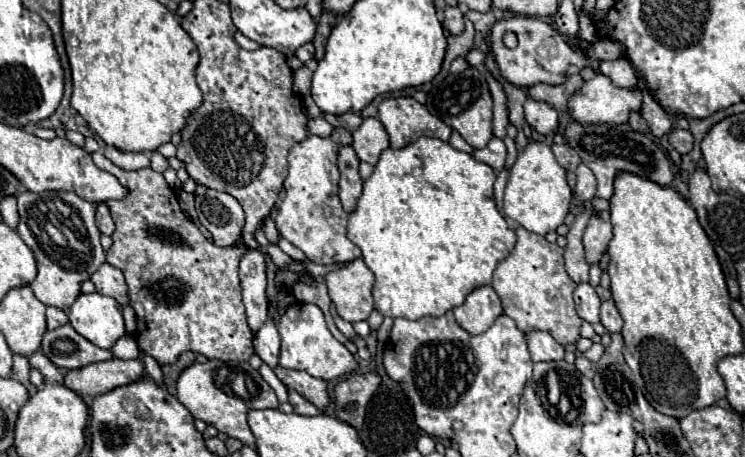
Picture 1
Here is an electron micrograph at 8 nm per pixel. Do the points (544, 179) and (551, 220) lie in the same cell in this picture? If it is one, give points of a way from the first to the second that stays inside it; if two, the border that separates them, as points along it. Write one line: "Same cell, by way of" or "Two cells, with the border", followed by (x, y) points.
Same cell, by way of (550, 200)

